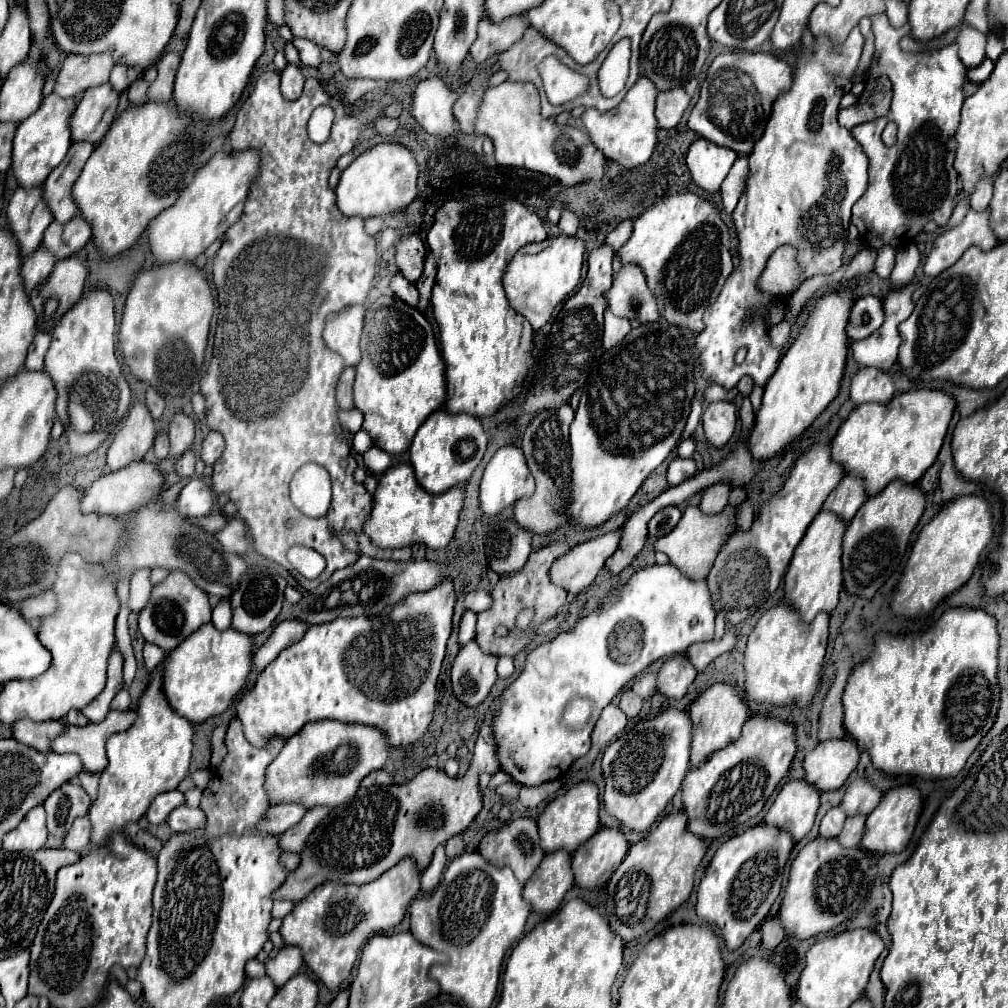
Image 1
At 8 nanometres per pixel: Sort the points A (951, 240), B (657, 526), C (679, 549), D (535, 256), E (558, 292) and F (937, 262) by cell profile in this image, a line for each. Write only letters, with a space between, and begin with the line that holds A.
A F
B
C
D E

